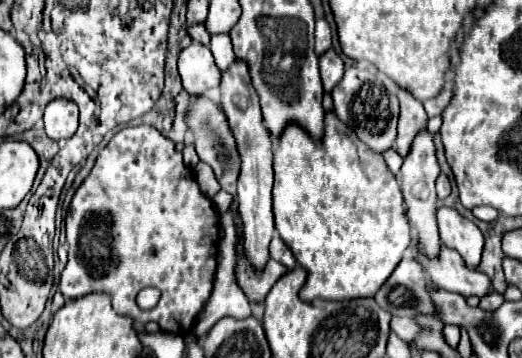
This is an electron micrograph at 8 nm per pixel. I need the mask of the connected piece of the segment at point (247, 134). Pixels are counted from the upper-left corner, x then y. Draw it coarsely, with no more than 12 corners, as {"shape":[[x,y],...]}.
{"shape":[[243,59],[221,73],[245,253],[269,261],[273,137]]}

